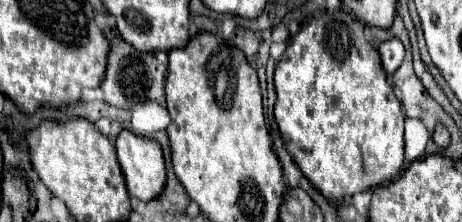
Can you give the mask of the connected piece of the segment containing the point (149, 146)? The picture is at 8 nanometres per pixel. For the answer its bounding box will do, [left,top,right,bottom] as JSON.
[115,130,167,202]

